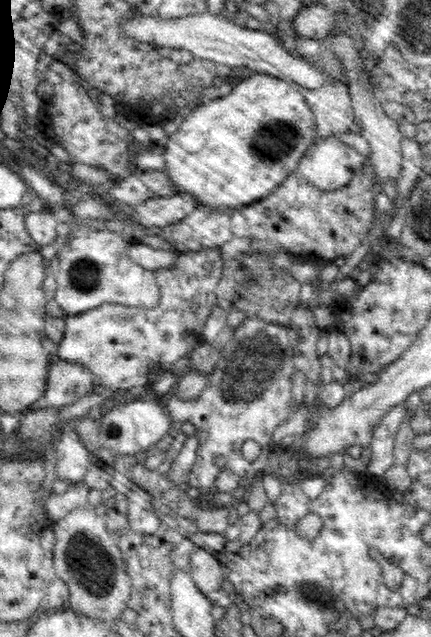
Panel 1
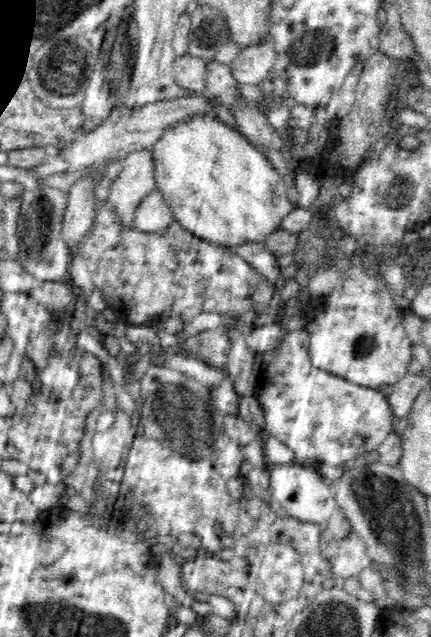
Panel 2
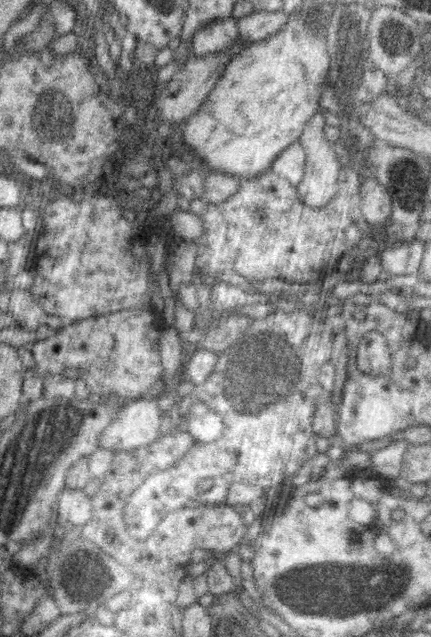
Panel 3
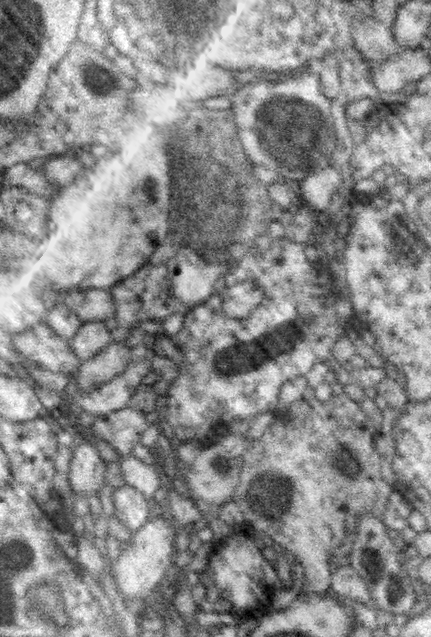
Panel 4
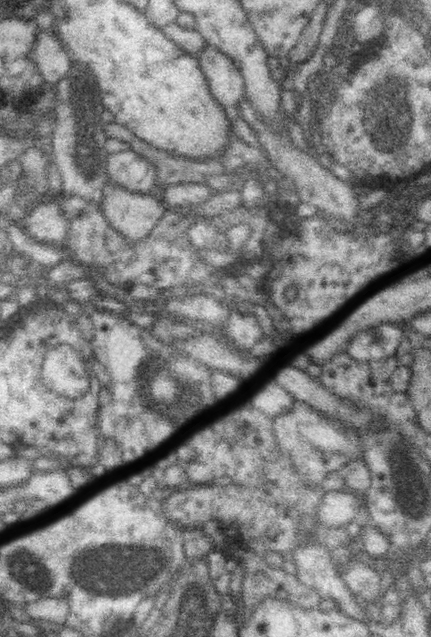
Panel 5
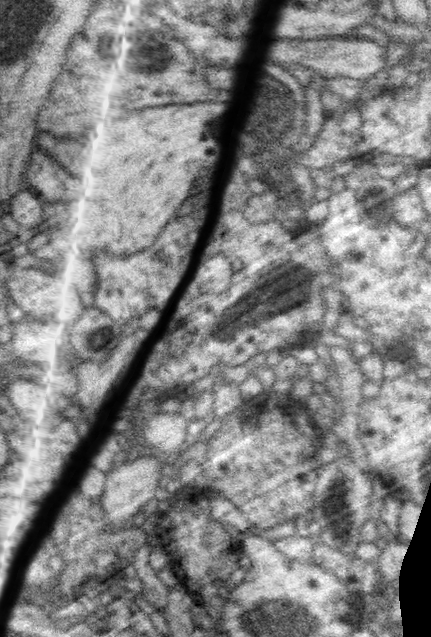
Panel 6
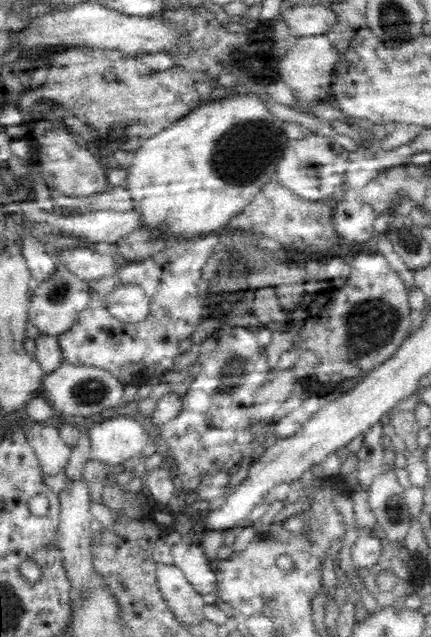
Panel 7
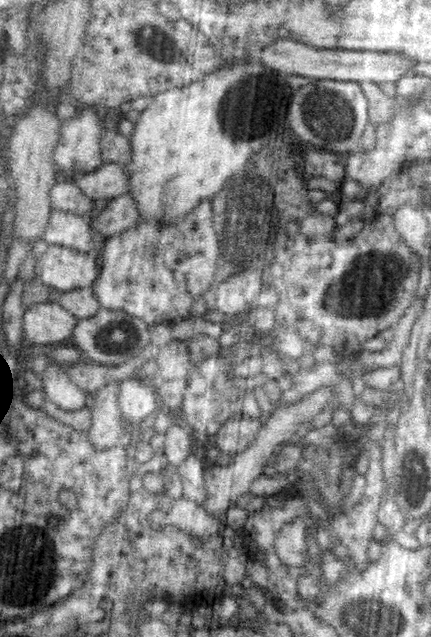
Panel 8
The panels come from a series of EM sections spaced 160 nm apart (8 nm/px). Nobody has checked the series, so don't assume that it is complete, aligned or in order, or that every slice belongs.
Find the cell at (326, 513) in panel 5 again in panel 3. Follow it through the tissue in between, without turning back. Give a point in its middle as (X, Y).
(75, 505)

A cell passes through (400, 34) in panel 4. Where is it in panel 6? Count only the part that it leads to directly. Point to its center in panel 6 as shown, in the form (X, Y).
(412, 8)

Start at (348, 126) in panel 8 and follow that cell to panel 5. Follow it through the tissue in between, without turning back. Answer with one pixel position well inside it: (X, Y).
(127, 171)

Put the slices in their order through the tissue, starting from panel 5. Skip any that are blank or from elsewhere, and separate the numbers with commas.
5, 3, 2, 1, 7, 8, 6, 4

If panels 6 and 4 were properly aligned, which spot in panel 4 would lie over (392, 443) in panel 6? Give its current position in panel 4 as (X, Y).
(419, 459)

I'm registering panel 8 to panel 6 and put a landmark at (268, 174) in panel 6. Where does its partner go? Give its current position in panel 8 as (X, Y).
(334, 181)

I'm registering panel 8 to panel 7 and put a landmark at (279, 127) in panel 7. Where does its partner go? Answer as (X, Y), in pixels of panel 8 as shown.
(296, 74)

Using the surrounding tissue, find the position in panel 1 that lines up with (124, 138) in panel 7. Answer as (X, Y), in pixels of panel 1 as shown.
(147, 129)

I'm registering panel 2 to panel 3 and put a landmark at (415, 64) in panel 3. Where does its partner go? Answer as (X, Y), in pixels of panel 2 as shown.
(42, 99)

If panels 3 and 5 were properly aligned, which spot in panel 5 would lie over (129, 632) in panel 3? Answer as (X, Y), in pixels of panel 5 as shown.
(293, 618)

